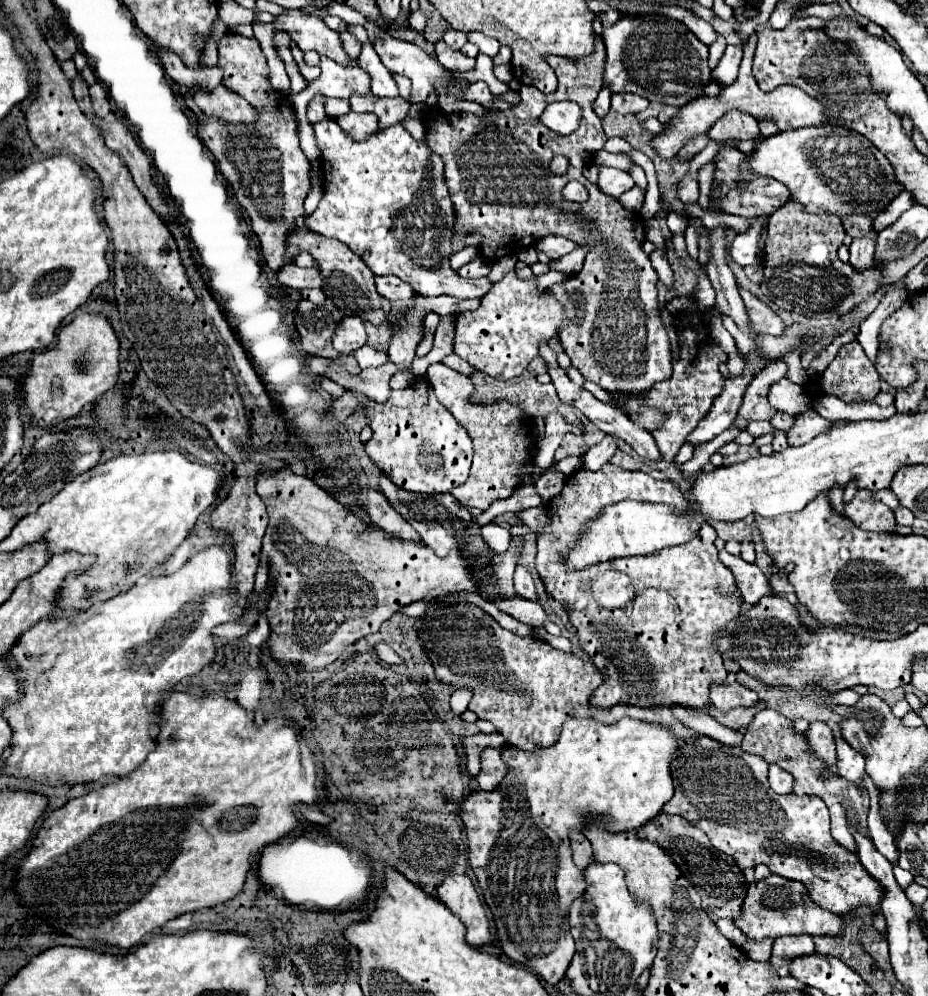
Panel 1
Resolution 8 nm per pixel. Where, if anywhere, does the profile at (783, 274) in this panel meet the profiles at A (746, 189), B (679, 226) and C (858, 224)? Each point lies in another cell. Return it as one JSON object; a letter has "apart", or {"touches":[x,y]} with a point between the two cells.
{"A":{"touches":[777,208]},"B":"apart","C":{"touches":[842,225]}}

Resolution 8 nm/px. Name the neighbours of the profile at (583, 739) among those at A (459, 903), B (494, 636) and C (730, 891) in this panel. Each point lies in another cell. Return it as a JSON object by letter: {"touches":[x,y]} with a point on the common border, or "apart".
{"A":{"touches":[486,909]},"B":{"touches":[602,722]},"C":{"touches":[649,820]}}

